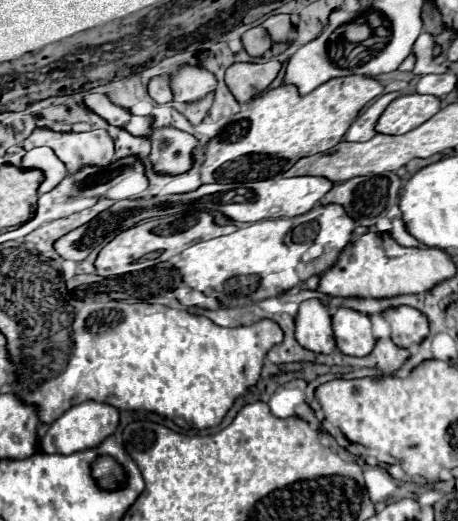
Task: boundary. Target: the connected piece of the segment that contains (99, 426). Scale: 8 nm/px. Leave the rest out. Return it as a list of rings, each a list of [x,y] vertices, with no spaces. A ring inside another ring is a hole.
[[[86,401],[80,405],[74,405],[72,409],[68,409],[60,419],[56,419],[48,433],[42,437],[40,447],[44,453],[62,453],[62,455],[70,455],[82,449],[92,449],[96,445],[100,445],[106,437],[110,437],[118,427],[118,409],[114,409],[112,405],[106,403],[98,403],[98,401]]]

